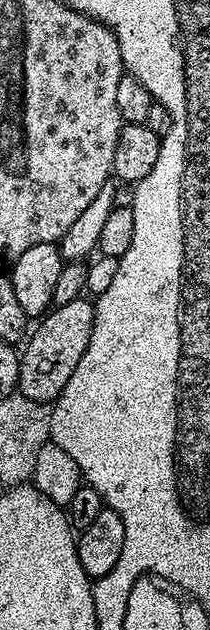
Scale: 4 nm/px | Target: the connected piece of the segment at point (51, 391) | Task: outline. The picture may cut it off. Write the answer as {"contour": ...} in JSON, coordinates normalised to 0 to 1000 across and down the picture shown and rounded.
{"contour":[[[386,471],[224,494],[186,513],[200,514],[167,522],[162,533],[157,525],[138,533],[148,538],[124,559],[110,556],[95,563],[81,619],[119,632],[238,643],[290,627],[305,611],[324,611],[324,598],[362,592],[381,567],[429,556],[438,522],[457,516],[457,487],[424,473]]]}

